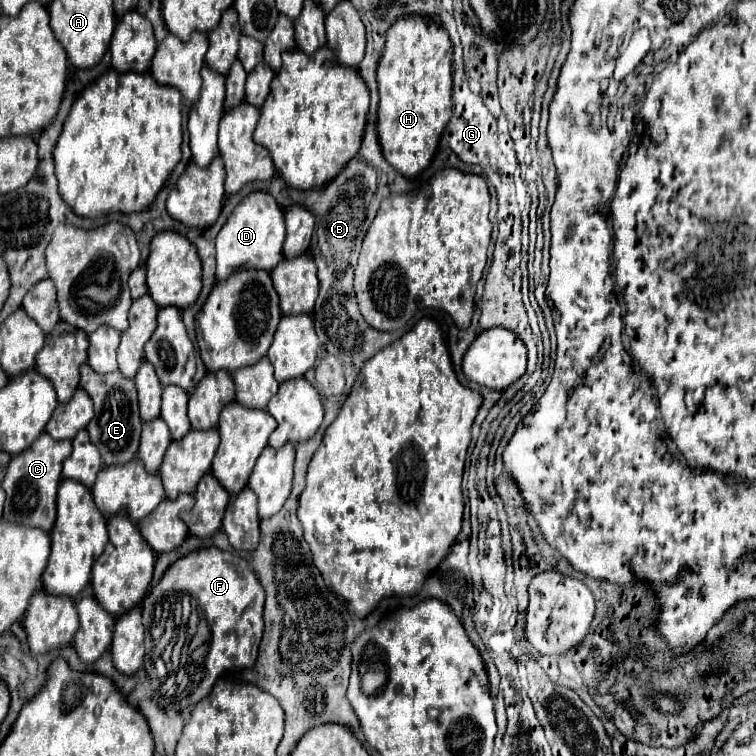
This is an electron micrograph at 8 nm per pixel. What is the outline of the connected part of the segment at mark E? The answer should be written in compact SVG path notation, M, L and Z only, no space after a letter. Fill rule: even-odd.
M87 363L81 367L81 387L89 393L95 405L93 421L89 421L87 431L97 445L103 465L123 465L137 455L139 435L141 435L141 417L137 407L137 389L133 379L127 379L123 373L115 371L109 375L95 373Z

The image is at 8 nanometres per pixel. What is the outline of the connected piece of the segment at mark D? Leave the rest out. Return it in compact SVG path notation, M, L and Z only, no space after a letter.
M265 191L249 193L229 215L223 229L217 235L217 279L227 279L231 273L243 267L271 271L281 259L281 247L285 239L283 209Z

